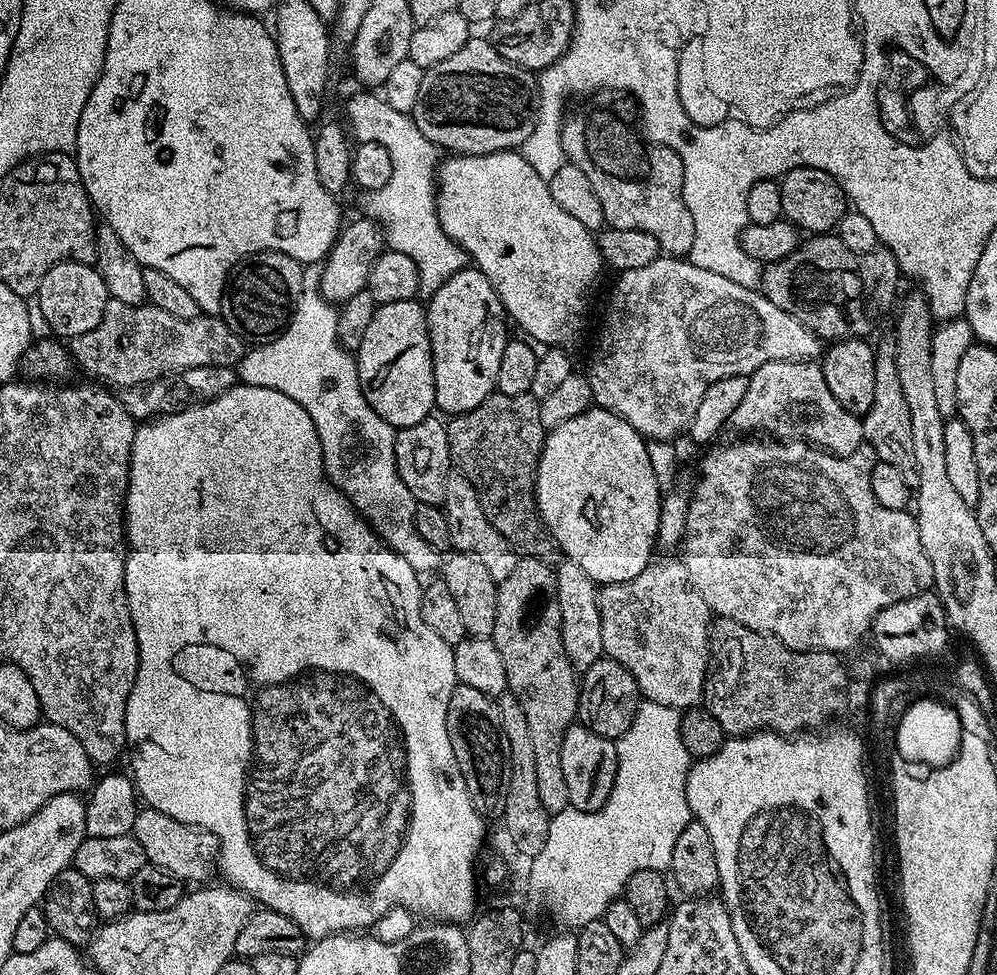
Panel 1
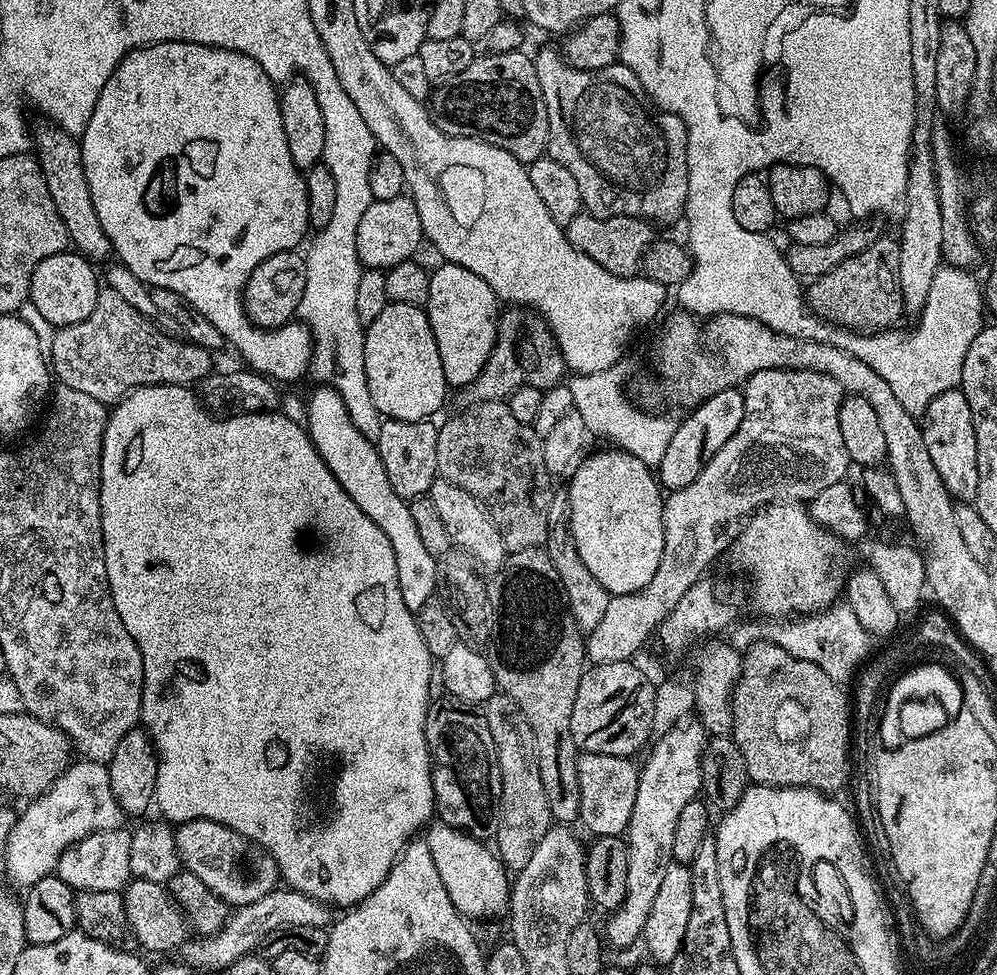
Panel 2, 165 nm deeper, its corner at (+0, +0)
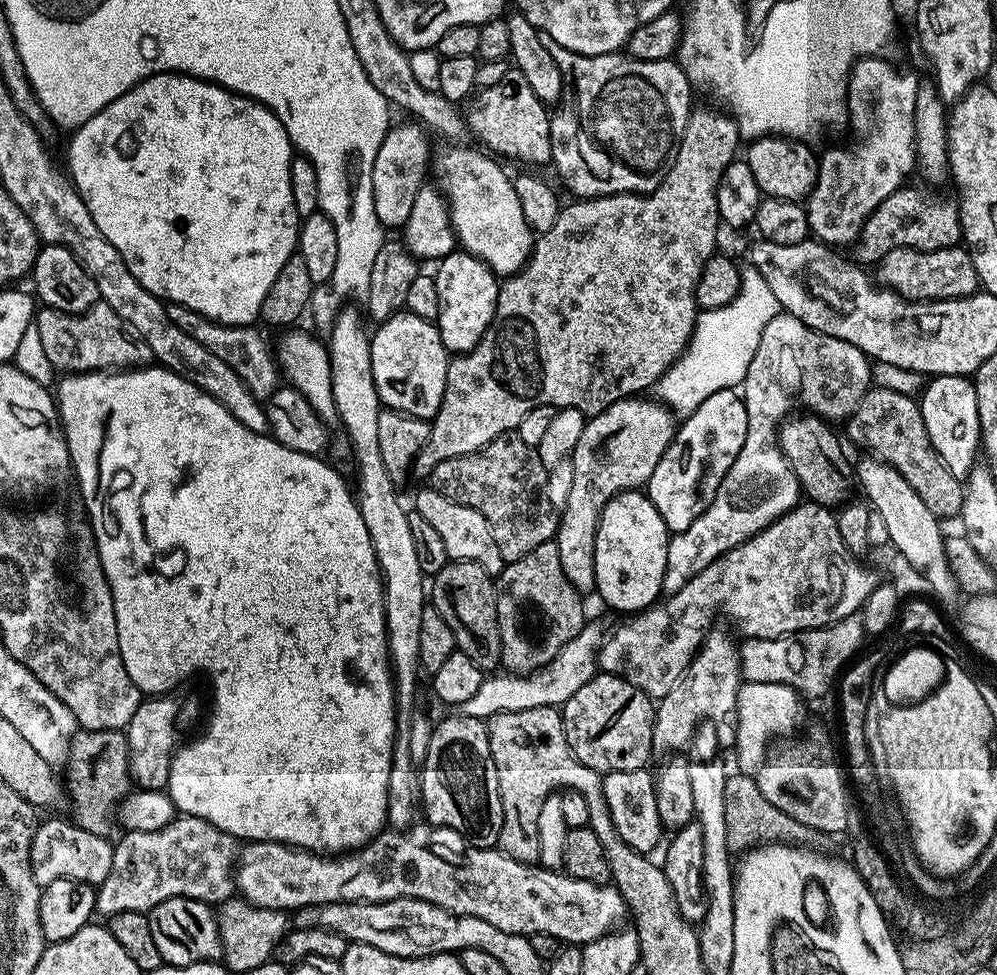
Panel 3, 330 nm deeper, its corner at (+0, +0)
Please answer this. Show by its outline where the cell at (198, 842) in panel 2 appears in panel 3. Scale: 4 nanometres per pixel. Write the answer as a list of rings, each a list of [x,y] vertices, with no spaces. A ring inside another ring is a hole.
[[[420,822],[407,830],[385,830],[379,836],[375,836],[369,844],[363,848],[358,848],[354,852],[343,854],[321,854],[318,852],[308,852],[304,848],[293,848],[291,844],[275,844],[272,840],[258,840],[248,842],[239,849],[236,861],[236,871],[234,873],[234,888],[243,899],[250,901],[259,908],[278,908],[281,910],[295,910],[306,906],[318,906],[319,904],[377,904],[387,900],[397,900],[398,898],[418,898],[422,902],[430,902],[442,910],[454,913],[455,916],[469,916],[470,918],[482,918],[490,922],[490,926],[498,926],[498,930],[506,930],[506,934],[518,934],[519,936],[531,937],[534,934],[549,932],[556,940],[568,946],[583,946],[595,940],[600,940],[607,936],[624,920],[626,913],[626,902],[622,894],[611,883],[595,884],[594,882],[582,882],[578,878],[569,876],[560,870],[553,870],[536,864],[523,864],[514,858],[510,858],[504,852],[496,848],[473,848],[465,847],[465,852],[460,856],[460,848],[452,844],[449,848],[444,848],[445,833],[435,826]]]

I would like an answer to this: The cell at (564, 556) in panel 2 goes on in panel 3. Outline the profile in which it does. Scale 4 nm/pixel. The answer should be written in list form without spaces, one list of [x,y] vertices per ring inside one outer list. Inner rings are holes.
[[[629,398],[614,402],[606,410],[591,417],[582,430],[582,438],[578,438],[578,446],[574,446],[571,462],[574,466],[574,482],[570,489],[570,499],[566,506],[559,509],[555,542],[558,546],[558,559],[562,562],[562,572],[570,578],[570,586],[574,586],[581,594],[590,593],[596,587],[596,571],[594,570],[594,542],[598,534],[598,522],[606,502],[613,500],[619,492],[631,492],[645,487],[654,474],[654,466],[662,462],[662,454],[676,437],[677,417],[655,398]]]

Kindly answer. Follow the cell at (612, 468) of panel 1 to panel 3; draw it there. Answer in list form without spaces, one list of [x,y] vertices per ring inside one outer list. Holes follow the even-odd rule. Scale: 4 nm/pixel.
[[[643,491],[619,492],[606,506],[598,522],[598,534],[594,542],[594,570],[596,571],[595,591],[616,612],[635,614],[651,608],[661,599],[664,587],[662,578],[666,574],[666,550],[670,533],[666,522],[662,522],[662,514],[650,502]]]

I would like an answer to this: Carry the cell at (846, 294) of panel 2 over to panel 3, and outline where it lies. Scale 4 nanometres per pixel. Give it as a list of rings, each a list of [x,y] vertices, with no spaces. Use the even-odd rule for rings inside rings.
[[[963,246],[933,252],[895,248],[875,265],[874,276],[883,287],[897,292],[903,300],[953,300],[972,296],[981,287],[974,262],[968,257],[968,249]]]

